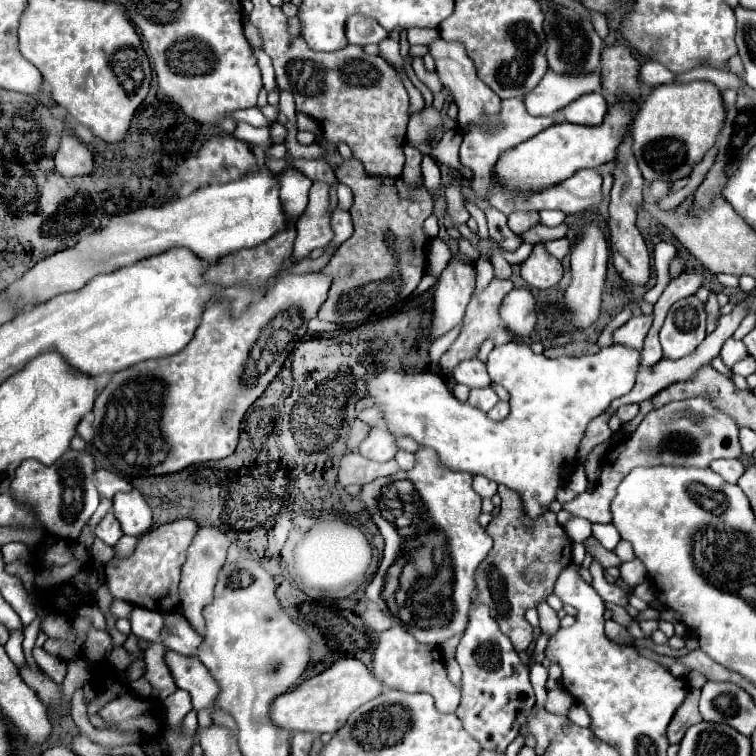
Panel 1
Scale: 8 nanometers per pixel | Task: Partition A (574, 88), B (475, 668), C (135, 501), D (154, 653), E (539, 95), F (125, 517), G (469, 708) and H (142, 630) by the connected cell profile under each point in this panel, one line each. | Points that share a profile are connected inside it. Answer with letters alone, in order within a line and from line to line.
A E
B G
C F
D
H

